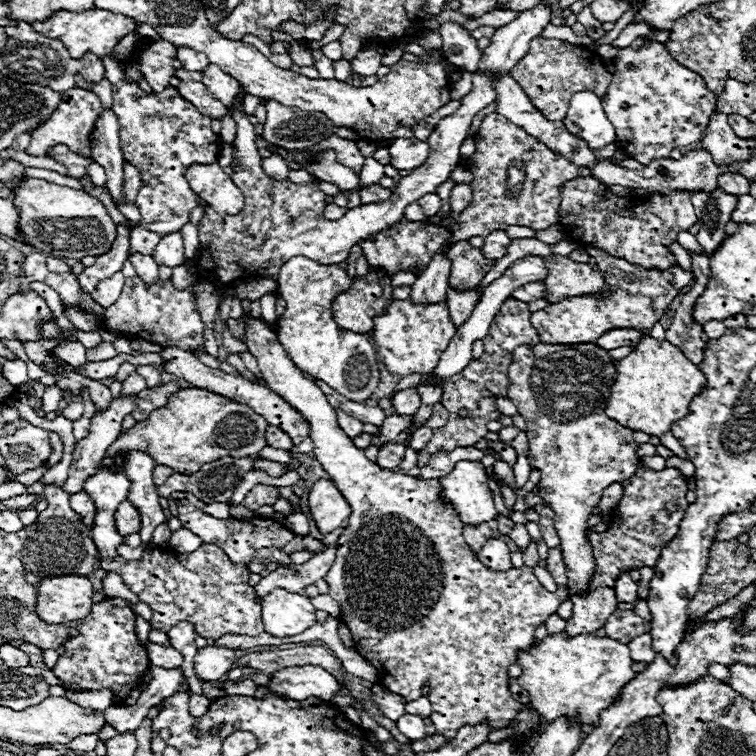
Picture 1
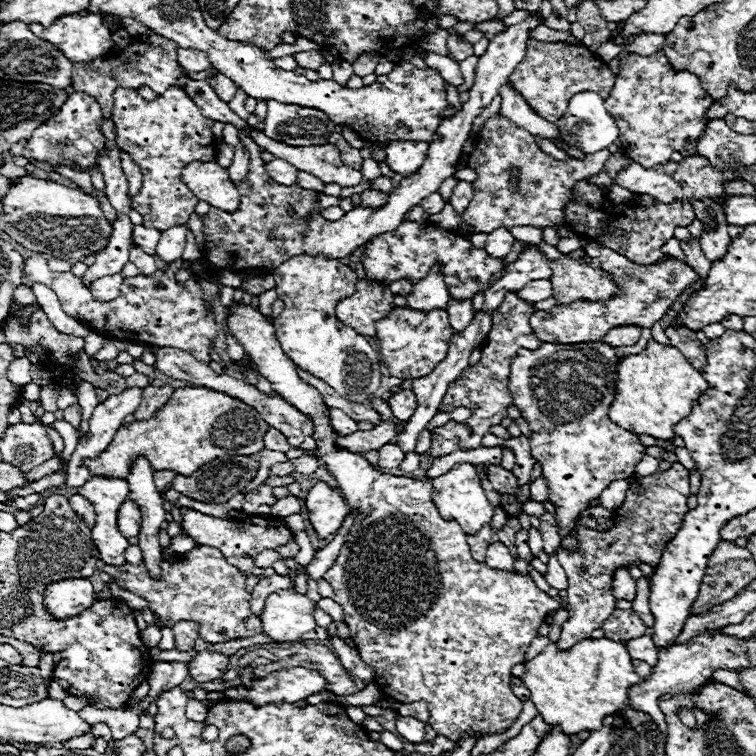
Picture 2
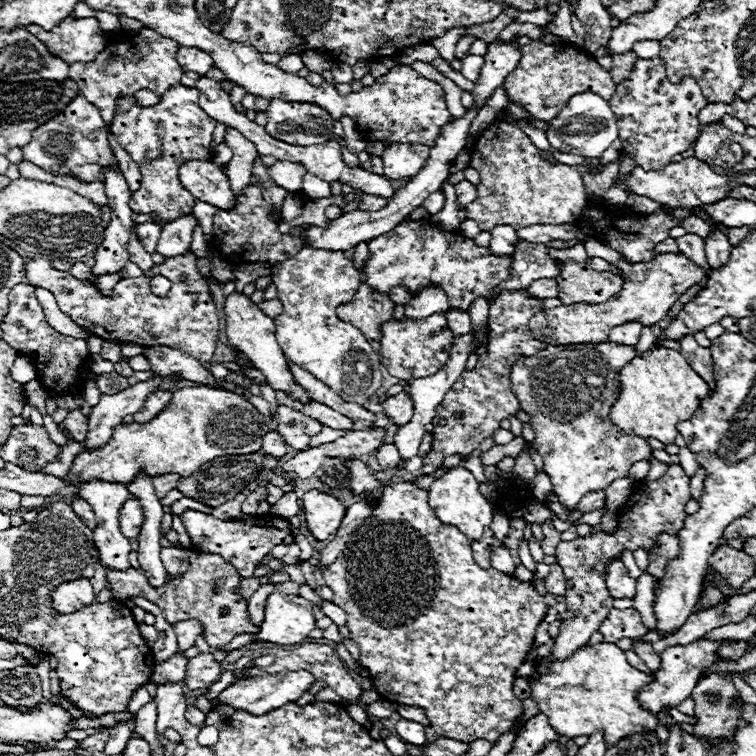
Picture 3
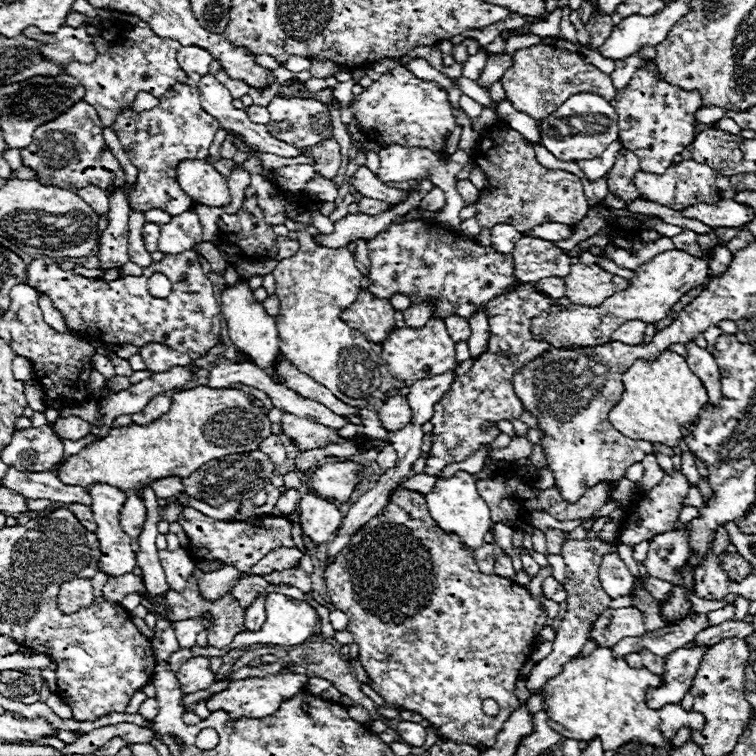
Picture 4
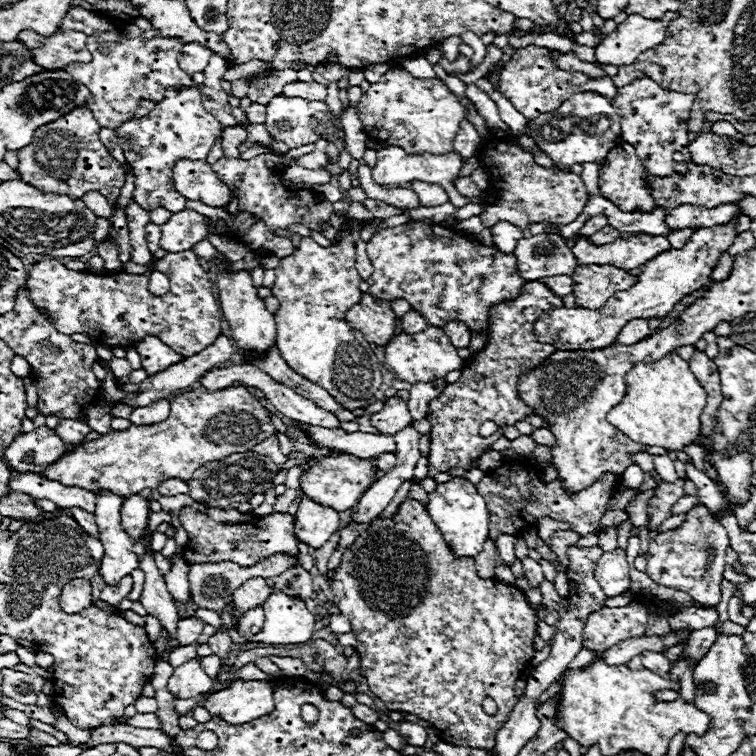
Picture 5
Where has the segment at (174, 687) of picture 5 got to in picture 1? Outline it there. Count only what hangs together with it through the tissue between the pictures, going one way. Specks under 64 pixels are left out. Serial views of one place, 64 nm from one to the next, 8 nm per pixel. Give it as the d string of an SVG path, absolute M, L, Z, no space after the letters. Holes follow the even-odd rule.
M206 646L206 648L200 648L196 652L194 672L204 682L216 682L232 668L234 662L236 662L234 650Z

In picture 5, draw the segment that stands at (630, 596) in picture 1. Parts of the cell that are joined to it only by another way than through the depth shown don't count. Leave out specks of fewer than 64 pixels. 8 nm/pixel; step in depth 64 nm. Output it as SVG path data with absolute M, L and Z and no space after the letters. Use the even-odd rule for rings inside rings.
M616 548L614 552L604 552L594 566L594 578L606 596L620 596L630 586L630 572L626 562L626 550Z

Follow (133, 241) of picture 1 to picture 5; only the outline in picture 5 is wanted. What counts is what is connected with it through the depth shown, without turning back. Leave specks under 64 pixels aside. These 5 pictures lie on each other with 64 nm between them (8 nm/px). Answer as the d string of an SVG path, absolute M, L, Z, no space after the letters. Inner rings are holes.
M148 224L146 226L146 240L148 240L148 248L150 252L156 252L160 248L160 236L162 236L162 230L158 224Z

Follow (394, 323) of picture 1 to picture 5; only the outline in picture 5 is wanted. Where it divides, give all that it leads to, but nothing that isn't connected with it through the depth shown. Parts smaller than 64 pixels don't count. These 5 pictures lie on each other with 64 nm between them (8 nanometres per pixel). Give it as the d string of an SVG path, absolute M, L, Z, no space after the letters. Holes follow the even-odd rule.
M428 326L426 330L410 336L410 334L400 334L394 336L388 344L386 344L386 362L384 366L396 374L394 378L404 380L404 382L432 382L436 378L444 378L448 372L452 370L460 370L462 368L462 358L456 354L456 348L450 344L450 340L446 338L442 328L434 328Z

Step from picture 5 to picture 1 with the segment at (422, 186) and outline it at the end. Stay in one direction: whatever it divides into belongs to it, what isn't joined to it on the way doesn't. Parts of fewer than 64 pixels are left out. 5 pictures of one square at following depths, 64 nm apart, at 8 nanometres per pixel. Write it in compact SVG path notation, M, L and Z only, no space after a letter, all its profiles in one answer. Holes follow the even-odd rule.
M426 194L426 198L420 198L418 204L422 206L422 210L424 210L426 216L434 216L442 208L442 200L438 198L438 194Z

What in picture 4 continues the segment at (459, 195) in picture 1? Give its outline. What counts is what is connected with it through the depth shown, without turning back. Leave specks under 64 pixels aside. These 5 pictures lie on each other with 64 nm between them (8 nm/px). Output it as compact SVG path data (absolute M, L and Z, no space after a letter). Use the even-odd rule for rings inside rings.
M458 180L458 182L456 182L456 188L458 188L458 192L460 192L460 196L464 198L466 204L476 202L478 196L480 196L480 190L478 190L470 180Z

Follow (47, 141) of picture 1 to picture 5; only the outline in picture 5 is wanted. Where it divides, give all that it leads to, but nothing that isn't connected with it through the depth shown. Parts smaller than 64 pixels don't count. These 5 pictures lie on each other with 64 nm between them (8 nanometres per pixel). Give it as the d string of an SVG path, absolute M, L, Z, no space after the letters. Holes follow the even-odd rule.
M82 106L82 110L72 110L66 114L66 118L58 118L58 122L38 128L30 146L18 150L20 180L42 192L66 194L76 200L82 200L86 192L94 190L100 192L110 202L110 206L114 206L116 198L120 196L120 188L124 186L126 172L120 162L116 162L104 148L98 130L100 126L86 106Z

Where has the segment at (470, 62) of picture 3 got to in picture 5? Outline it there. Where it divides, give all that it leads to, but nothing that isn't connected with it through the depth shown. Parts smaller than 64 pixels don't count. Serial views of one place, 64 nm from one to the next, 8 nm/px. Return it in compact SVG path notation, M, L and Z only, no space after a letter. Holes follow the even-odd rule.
M464 32L464 34L460 34L460 40L474 50L474 54L472 54L472 58L470 58L470 60L472 60L472 66L480 64L480 62L484 60L484 54L486 54L486 44L484 44L474 32Z

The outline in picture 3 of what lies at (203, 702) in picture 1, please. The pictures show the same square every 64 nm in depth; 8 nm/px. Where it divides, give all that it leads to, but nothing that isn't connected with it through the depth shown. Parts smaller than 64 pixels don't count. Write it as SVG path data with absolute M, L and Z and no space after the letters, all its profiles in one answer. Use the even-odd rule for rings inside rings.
M189 705L186 708L185 718L194 725L202 725L206 719L206 715L195 705Z

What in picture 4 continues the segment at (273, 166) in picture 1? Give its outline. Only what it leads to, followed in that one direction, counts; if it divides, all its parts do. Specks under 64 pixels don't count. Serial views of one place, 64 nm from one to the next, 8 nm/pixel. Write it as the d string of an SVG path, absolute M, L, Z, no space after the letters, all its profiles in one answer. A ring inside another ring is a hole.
M298 164L298 166L284 166L284 168L274 170L272 178L286 192L300 192L300 190L306 188L306 184L312 178L322 178L322 176L312 166Z

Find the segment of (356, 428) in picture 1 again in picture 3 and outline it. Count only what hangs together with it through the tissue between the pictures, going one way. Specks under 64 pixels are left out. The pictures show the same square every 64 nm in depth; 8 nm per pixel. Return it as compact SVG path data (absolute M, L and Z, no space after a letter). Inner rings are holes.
M274 390L274 392L276 392L276 402L278 402L278 404L290 406L292 410L302 412L302 414L306 414L306 416L310 416L310 418L322 422L322 424L328 426L328 428L334 428L334 430L350 430L350 428L354 428L354 424L352 424L350 418L346 418L344 414L338 414L338 412L330 410L330 408L324 406L324 404L318 404L318 402L302 404L300 400L294 400L294 398L286 396L286 392L282 392L282 390L280 390L280 392Z

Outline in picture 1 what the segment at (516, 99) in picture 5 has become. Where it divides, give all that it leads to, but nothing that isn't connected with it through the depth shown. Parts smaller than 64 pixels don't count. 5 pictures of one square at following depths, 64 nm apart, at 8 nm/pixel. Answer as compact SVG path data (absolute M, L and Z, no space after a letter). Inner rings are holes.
M540 36L530 42L530 50L526 58L522 58L518 66L514 66L512 78L522 86L540 114L544 114L544 118L550 118L552 122L566 118L572 94L590 90L602 98L612 82L612 74L606 70L606 64L598 56L598 52L592 52L586 46L574 46L564 40L546 40Z

